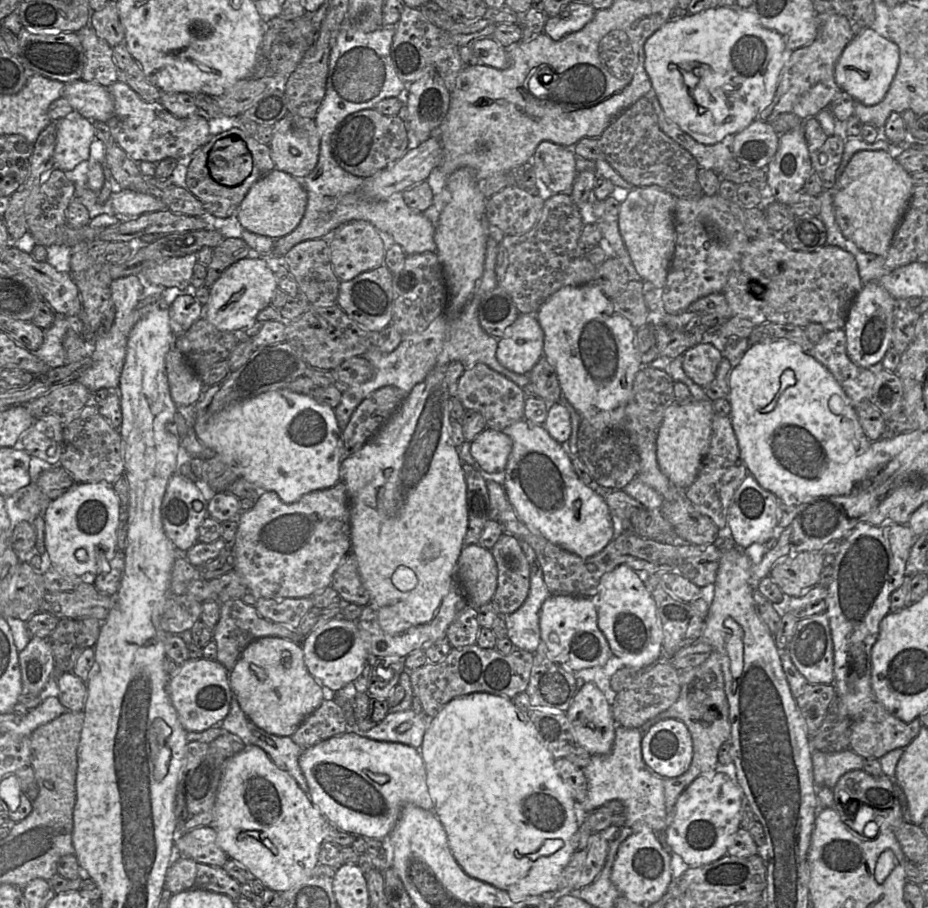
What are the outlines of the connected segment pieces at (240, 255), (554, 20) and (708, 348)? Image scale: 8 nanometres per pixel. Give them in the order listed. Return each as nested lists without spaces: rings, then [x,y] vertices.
[[[224,239],[213,249],[213,258],[207,266],[207,276],[203,286],[210,289],[228,267],[251,254],[253,254],[251,248],[244,240]]]
[[[572,1],[558,16],[548,17],[544,32],[553,40],[561,40],[581,30],[594,18],[595,12],[591,4]]]
[[[699,343],[682,355],[682,366],[686,375],[705,389],[716,377],[723,356],[711,343]]]

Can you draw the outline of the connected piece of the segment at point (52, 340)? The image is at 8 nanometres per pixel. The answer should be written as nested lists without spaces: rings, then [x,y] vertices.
[[[56,314],[53,324],[45,329],[43,344],[35,351],[35,354],[42,359],[49,368],[57,368],[66,364],[62,342],[69,328],[68,318],[63,314]]]

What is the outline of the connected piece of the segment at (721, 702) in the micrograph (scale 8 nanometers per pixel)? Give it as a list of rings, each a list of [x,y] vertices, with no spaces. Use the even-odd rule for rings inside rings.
[[[713,650],[709,657],[696,667],[678,670],[678,676],[680,682],[678,699],[667,710],[648,720],[639,728],[643,736],[658,721],[673,718],[682,721],[691,734],[693,754],[686,772],[678,777],[667,778],[648,768],[652,776],[661,779],[663,782],[669,821],[679,795],[696,777],[717,769],[719,748],[724,742],[730,741],[729,706],[724,691],[724,677],[718,652]]]

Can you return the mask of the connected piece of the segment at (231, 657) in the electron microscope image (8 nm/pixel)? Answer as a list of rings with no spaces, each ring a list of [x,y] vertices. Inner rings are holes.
[[[231,599],[220,603],[220,618],[213,630],[213,641],[217,645],[217,661],[231,672],[239,660],[244,649],[253,641],[263,637],[280,637],[302,645],[306,636],[302,636],[297,629],[290,628],[284,624],[272,622],[261,617],[254,606],[246,605],[242,599]]]

